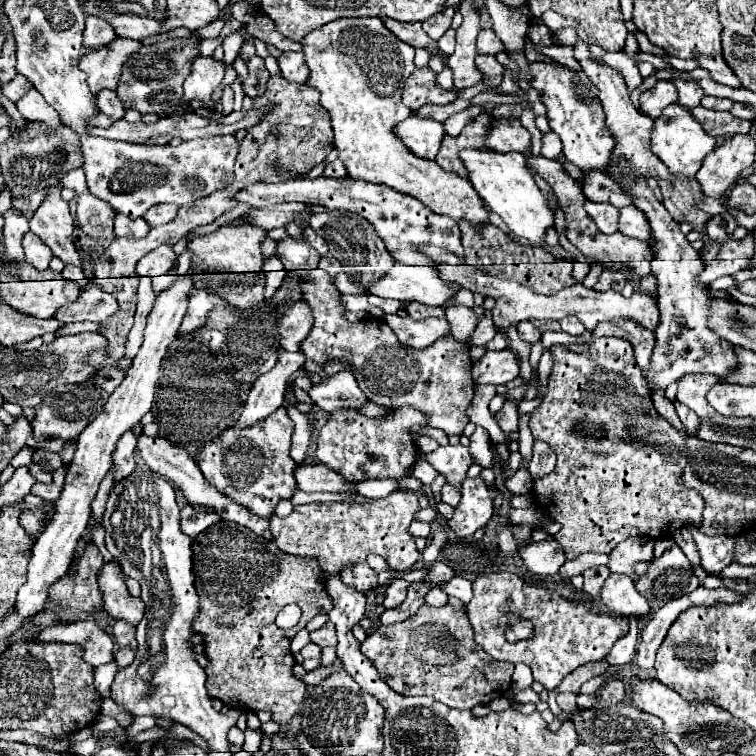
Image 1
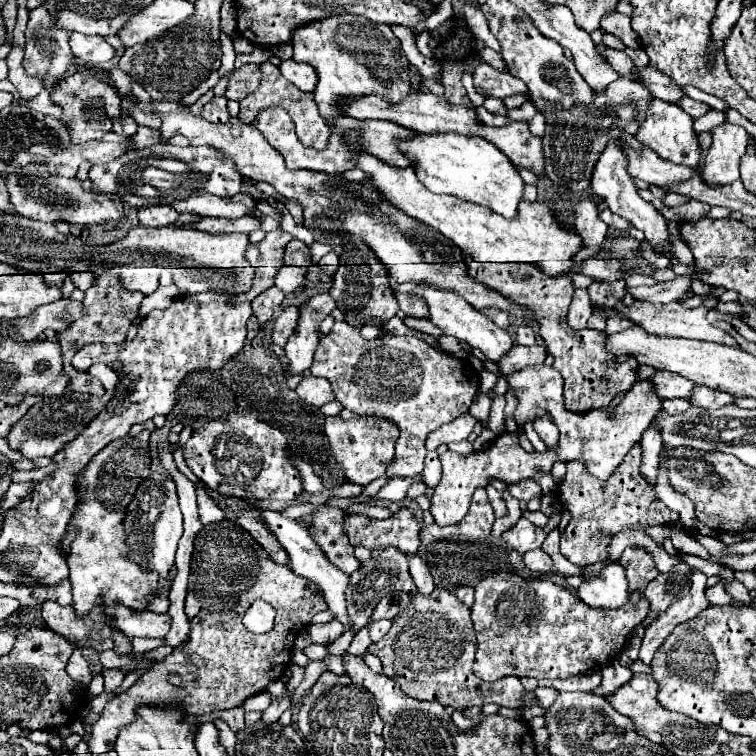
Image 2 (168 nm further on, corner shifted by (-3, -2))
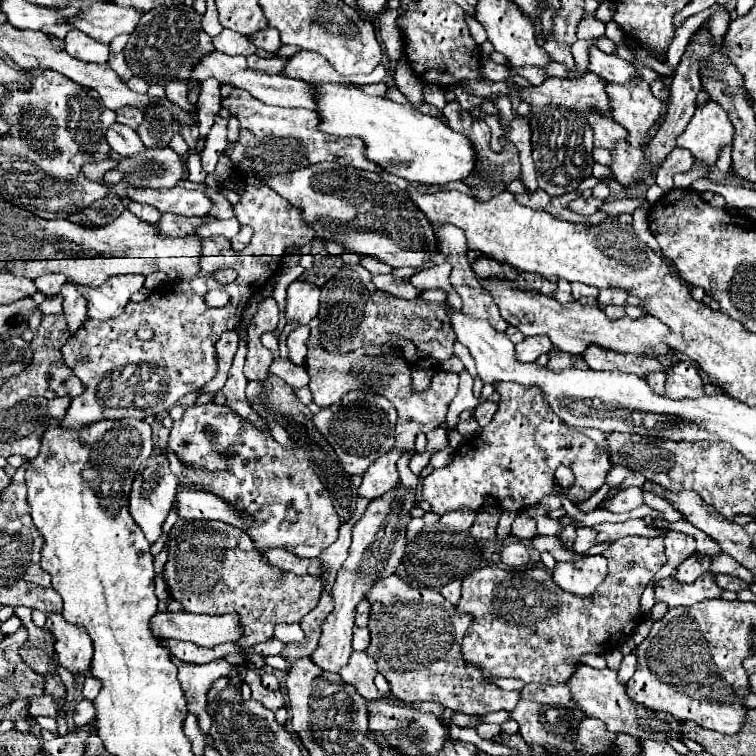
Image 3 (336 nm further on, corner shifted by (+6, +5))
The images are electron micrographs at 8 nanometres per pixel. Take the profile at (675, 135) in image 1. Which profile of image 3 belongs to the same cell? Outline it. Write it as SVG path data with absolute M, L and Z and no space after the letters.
M630 79L624 85L606 83L606 93L612 119L628 131L628 143L640 149L648 135L648 127L664 115L666 105L652 95L644 79Z

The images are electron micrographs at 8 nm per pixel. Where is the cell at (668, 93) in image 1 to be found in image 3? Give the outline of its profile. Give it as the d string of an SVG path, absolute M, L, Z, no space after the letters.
M584 73L578 81L550 77L538 87L520 89L522 101L532 105L532 157L538 173L538 187L548 195L564 195L592 175L592 133L586 121L590 109L610 115L606 83L594 73Z

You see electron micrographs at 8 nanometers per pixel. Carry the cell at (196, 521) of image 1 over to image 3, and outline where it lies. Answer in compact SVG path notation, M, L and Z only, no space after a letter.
M212 661L208 667L198 667L198 665L182 665L178 667L178 681L182 685L184 697L186 697L186 709L188 713L196 715L198 727L202 733L206 733L206 747L214 747L212 737L210 737L210 715L206 713L206 695L212 683L226 675L232 669L226 661Z

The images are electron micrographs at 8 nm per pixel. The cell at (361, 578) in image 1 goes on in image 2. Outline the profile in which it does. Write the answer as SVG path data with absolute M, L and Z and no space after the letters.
M321 506L315 510L311 536L339 570L349 576L359 570L361 562L351 554L347 536L343 536L343 510L331 506Z

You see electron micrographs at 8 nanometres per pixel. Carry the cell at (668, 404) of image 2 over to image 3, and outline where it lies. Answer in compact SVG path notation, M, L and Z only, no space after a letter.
M652 371L652 373L646 373L644 379L648 381L648 385L650 385L656 393L662 393L662 391L664 391L664 379L666 379L666 373L662 373L662 371Z

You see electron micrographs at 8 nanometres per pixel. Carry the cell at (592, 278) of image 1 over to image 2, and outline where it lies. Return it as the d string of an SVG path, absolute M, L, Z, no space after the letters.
M577 288L574 291L571 306L569 306L567 324L575 330L585 330L589 316L591 316L591 300L587 289Z

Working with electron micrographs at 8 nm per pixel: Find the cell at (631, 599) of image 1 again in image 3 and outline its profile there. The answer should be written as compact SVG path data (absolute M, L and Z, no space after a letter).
M588 555L578 561L556 563L552 569L552 579L568 593L590 597L590 593L594 593L594 589L604 581L606 573L606 559L602 559L602 555Z

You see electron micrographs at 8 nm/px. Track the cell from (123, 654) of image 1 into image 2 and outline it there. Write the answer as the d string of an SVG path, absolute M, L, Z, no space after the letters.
M109 668L109 670L103 672L103 678L105 678L105 692L111 692L111 690L121 686L125 676L123 676L123 672L119 668Z

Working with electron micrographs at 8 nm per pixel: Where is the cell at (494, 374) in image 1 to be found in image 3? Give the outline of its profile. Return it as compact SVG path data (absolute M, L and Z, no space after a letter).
M546 335L524 337L524 341L520 341L516 345L516 357L518 357L518 361L536 361L540 355L550 353L550 349L552 349L552 345Z

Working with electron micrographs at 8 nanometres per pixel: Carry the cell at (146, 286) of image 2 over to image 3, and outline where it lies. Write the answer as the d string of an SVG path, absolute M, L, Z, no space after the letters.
M114 275L98 287L78 285L78 291L88 301L90 319L116 319L130 301L130 295L142 285L144 275Z

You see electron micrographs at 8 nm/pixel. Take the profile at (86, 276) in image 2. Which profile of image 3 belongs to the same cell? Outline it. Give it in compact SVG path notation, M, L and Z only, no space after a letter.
M68 281L62 287L62 299L64 299L64 315L66 315L68 331L70 331L70 337L74 337L76 331L82 329L88 321L86 299L78 295L78 285L74 285L74 281Z

